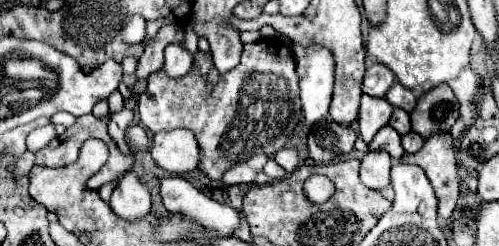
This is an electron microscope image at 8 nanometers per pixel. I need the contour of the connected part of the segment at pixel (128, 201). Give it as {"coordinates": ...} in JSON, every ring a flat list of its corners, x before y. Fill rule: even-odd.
{"coordinates":[[127,171,119,177,119,181,111,193,109,205,111,205,113,213,123,219,129,219,129,221,143,219,151,213,149,189,133,171]]}

